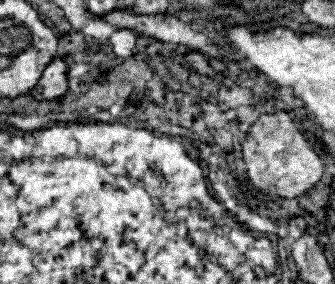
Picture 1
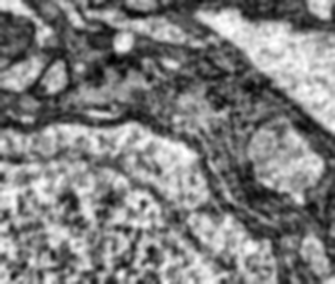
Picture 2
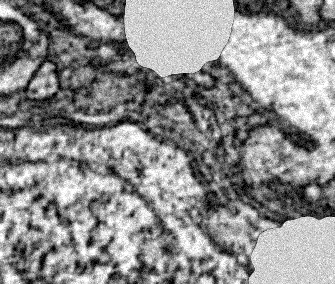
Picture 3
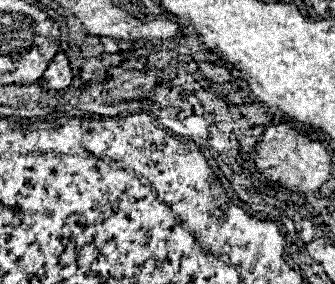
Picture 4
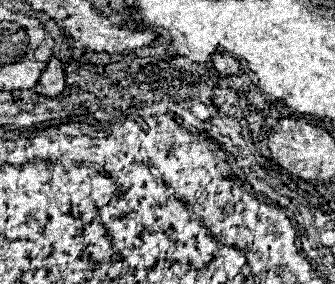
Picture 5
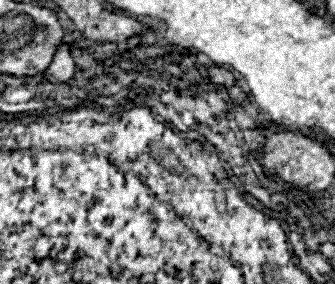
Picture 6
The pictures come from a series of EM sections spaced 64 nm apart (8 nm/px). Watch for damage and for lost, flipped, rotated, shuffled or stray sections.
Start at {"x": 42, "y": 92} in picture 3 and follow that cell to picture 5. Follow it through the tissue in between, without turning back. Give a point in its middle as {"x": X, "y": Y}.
{"x": 51, "y": 85}

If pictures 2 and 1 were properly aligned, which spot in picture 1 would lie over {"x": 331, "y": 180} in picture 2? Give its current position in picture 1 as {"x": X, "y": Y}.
{"x": 331, "y": 180}

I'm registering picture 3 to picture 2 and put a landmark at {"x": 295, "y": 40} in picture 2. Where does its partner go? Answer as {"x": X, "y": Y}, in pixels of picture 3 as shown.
{"x": 283, "y": 46}

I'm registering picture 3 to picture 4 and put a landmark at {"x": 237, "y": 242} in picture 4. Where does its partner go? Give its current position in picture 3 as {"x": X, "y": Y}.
{"x": 249, "y": 236}

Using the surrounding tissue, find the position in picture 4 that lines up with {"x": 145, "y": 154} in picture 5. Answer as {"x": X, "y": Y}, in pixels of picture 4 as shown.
{"x": 137, "y": 165}

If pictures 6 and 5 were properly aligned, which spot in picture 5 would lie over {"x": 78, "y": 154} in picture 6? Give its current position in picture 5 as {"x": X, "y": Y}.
{"x": 70, "y": 165}

